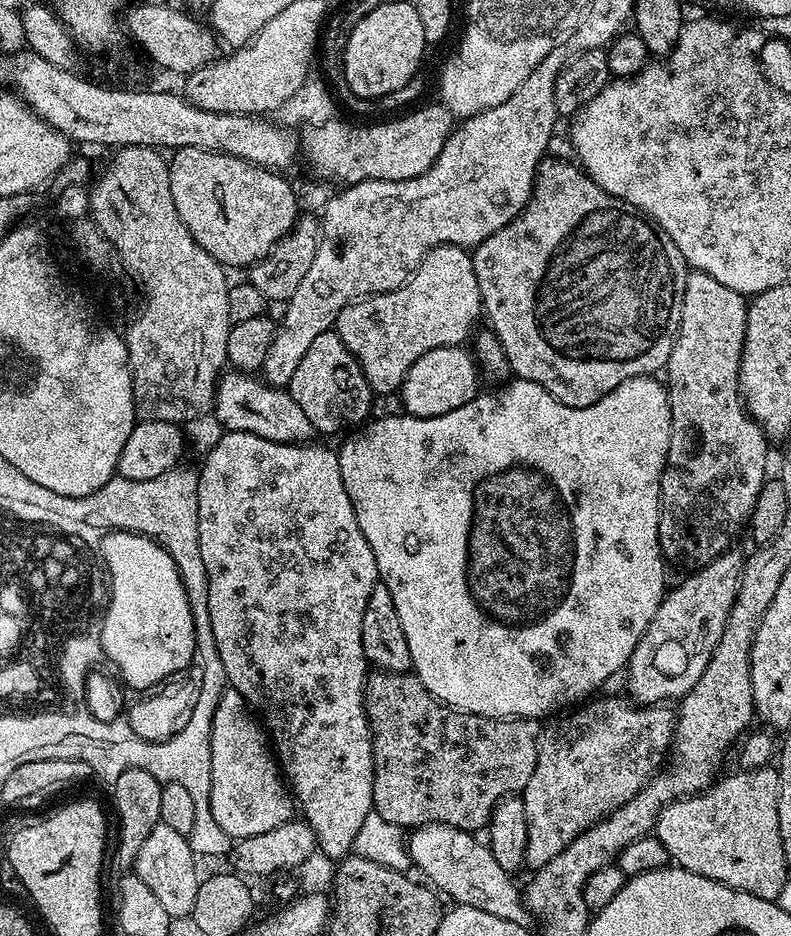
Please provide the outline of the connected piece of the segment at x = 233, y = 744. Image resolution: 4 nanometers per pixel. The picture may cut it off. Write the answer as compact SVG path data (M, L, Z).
M225 688L214 710L210 730L210 810L218 826L229 834L274 830L274 826L293 819L292 804L294 808L290 789L261 721L250 711L246 698L238 690Z

